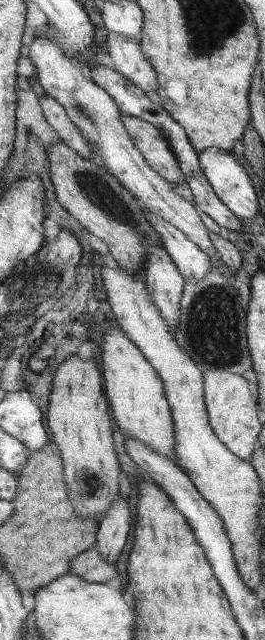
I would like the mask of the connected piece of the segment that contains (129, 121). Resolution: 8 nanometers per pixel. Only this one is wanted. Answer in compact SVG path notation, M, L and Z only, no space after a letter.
M127 114L120 118L135 142L136 148L159 175L163 175L167 181L173 183L186 182L186 174L183 173L177 154L166 140L165 133L157 125L141 117Z

